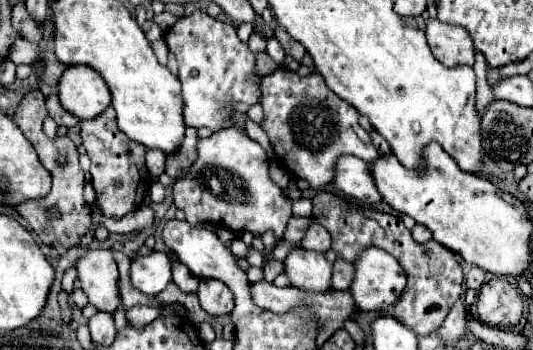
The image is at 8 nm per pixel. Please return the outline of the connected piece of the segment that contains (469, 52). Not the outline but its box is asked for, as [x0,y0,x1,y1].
[426,18,474,66]

